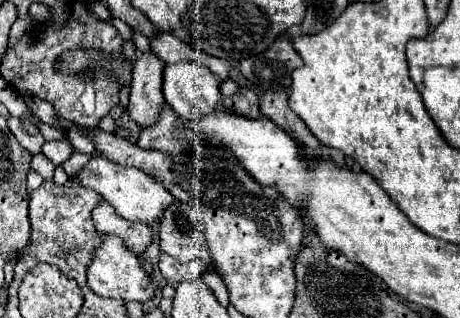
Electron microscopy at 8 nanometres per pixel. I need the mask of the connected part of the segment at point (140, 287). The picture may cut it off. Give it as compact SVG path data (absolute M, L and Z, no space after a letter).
M101 236L101 248L95 250L95 258L93 264L89 266L87 272L87 284L89 288L101 296L101 298L117 298L117 300L135 300L135 302L149 302L155 298L155 284L149 278L149 274L141 268L141 258L137 254L133 254L125 242L121 242L121 238L117 236Z

